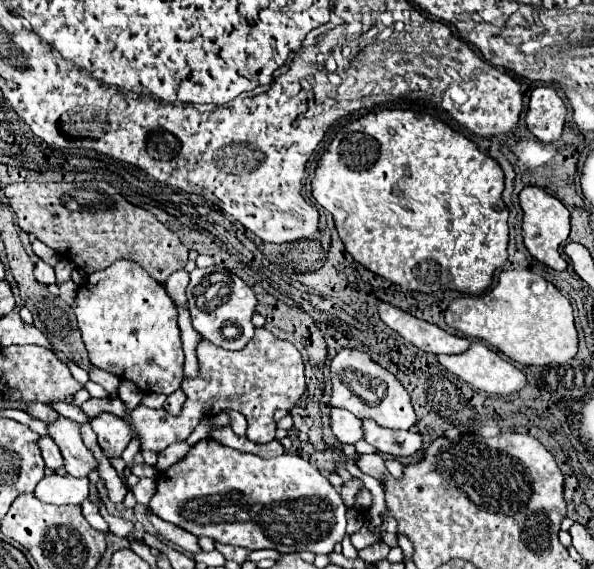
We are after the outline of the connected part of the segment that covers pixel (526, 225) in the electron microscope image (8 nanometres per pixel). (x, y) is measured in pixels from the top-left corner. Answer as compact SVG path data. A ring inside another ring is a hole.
M525 186L519 194L519 204L523 208L523 242L533 258L551 266L553 270L565 270L567 262L561 254L561 244L569 236L569 210L551 194L537 186Z

